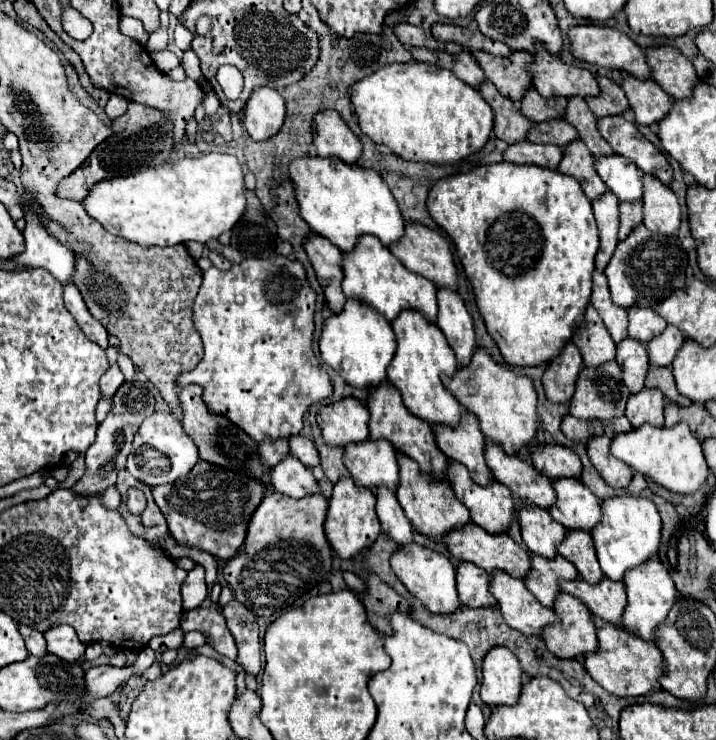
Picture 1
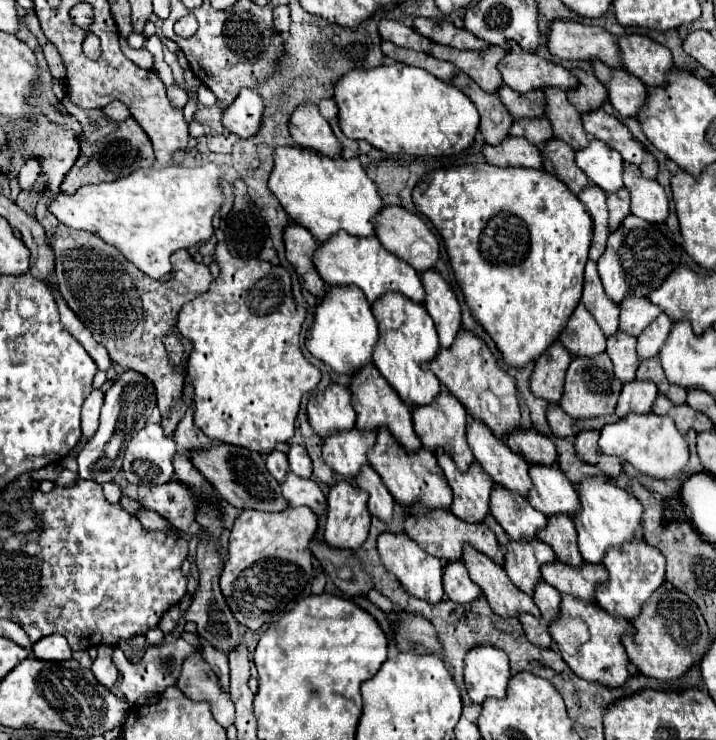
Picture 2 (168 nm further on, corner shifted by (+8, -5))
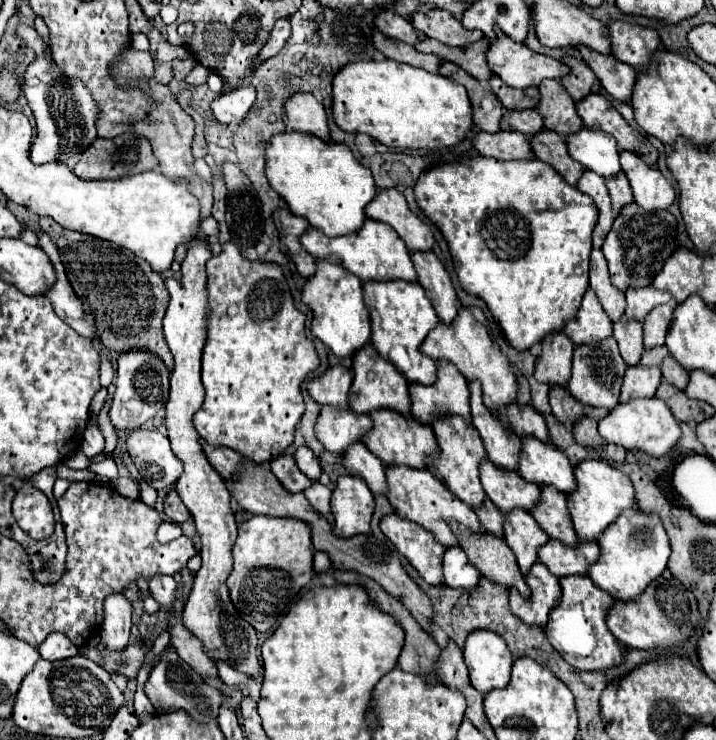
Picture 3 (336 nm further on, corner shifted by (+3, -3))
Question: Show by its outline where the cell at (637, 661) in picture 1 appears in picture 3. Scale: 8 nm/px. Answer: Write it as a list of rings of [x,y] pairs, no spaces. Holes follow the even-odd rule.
[[[565,576],[561,580],[561,588],[563,598],[549,614],[549,622],[545,626],[551,646],[577,670],[597,672],[619,666],[623,662],[623,650],[607,628],[607,614],[613,606],[613,598],[597,588],[587,576]]]

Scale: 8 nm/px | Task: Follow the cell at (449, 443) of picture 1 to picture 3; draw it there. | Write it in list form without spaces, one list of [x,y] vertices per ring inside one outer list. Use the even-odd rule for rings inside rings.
[[[449,362],[437,364],[437,382],[433,386],[411,384],[411,414],[421,424],[433,424],[445,416],[461,416],[465,422],[471,420],[469,412],[469,386],[461,378],[457,368]]]

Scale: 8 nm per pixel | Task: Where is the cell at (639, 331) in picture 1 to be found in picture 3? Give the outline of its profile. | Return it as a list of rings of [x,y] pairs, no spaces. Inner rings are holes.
[[[645,286],[645,288],[629,288],[625,292],[627,296],[627,308],[625,308],[625,316],[629,316],[631,320],[639,320],[643,322],[645,316],[659,304],[667,304],[671,300],[669,292],[661,292],[655,290],[653,286]]]

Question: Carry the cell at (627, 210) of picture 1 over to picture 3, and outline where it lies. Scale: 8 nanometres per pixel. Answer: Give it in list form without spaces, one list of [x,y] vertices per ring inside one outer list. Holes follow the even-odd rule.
[[[621,172],[619,176],[609,178],[609,180],[605,180],[605,182],[607,182],[607,188],[609,188],[611,200],[613,200],[613,214],[617,216],[627,204],[633,202],[633,194],[631,194],[629,180],[627,180],[627,176]]]

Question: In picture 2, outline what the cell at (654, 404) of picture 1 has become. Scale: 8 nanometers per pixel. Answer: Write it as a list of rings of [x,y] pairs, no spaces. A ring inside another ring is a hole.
[[[634,378],[632,382],[626,382],[620,392],[616,416],[624,418],[628,412],[646,414],[652,410],[652,402],[656,400],[656,396],[658,396],[658,390],[656,390],[654,382]]]

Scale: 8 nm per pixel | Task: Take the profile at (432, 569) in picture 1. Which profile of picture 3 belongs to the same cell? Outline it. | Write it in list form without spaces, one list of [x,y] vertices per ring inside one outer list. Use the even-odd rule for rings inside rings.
[[[393,514],[381,518],[381,532],[391,540],[397,552],[409,560],[427,584],[443,584],[441,562],[445,548],[435,542],[429,530]]]

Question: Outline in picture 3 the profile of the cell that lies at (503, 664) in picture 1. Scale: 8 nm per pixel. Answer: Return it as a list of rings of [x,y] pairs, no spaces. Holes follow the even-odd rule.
[[[475,630],[465,642],[463,658],[469,668],[471,684],[481,694],[489,694],[497,688],[501,690],[509,684],[513,656],[501,636]]]

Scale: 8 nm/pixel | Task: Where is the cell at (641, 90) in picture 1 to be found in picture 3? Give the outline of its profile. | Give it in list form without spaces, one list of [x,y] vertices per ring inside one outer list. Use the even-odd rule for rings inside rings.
[[[579,46],[579,52],[583,60],[589,64],[589,68],[597,74],[601,86],[607,90],[609,96],[613,96],[617,102],[629,102],[631,100],[631,90],[637,80],[637,72],[629,66],[619,62],[613,56],[599,54],[591,48]]]

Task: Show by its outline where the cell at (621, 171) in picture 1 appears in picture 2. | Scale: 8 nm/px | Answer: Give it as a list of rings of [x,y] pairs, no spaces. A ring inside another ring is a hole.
[[[590,140],[586,148],[578,150],[576,164],[590,178],[590,182],[600,186],[604,192],[618,192],[624,186],[624,160],[614,148],[600,140]]]

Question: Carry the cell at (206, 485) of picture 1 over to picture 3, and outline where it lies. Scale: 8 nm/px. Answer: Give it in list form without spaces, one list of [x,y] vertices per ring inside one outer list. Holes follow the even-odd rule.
[[[175,488],[169,490],[169,494],[163,500],[163,506],[165,506],[165,510],[163,510],[165,516],[171,522],[175,522],[175,524],[183,524],[183,522],[187,522],[191,518],[191,512],[185,508],[185,504],[181,502],[181,498],[179,498],[179,494],[177,494]]]

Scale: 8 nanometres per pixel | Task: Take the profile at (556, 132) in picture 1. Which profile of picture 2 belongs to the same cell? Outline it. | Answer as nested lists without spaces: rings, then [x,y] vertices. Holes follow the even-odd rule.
[[[518,118],[512,122],[510,136],[522,136],[530,144],[542,148],[554,134],[548,118]]]

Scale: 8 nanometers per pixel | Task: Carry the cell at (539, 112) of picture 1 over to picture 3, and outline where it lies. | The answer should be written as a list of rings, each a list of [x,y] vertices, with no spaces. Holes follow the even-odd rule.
[[[493,76],[489,80],[489,88],[493,90],[493,94],[501,100],[501,104],[505,106],[505,110],[527,110],[533,108],[535,104],[535,96],[531,90],[517,90],[507,86],[499,76]]]

